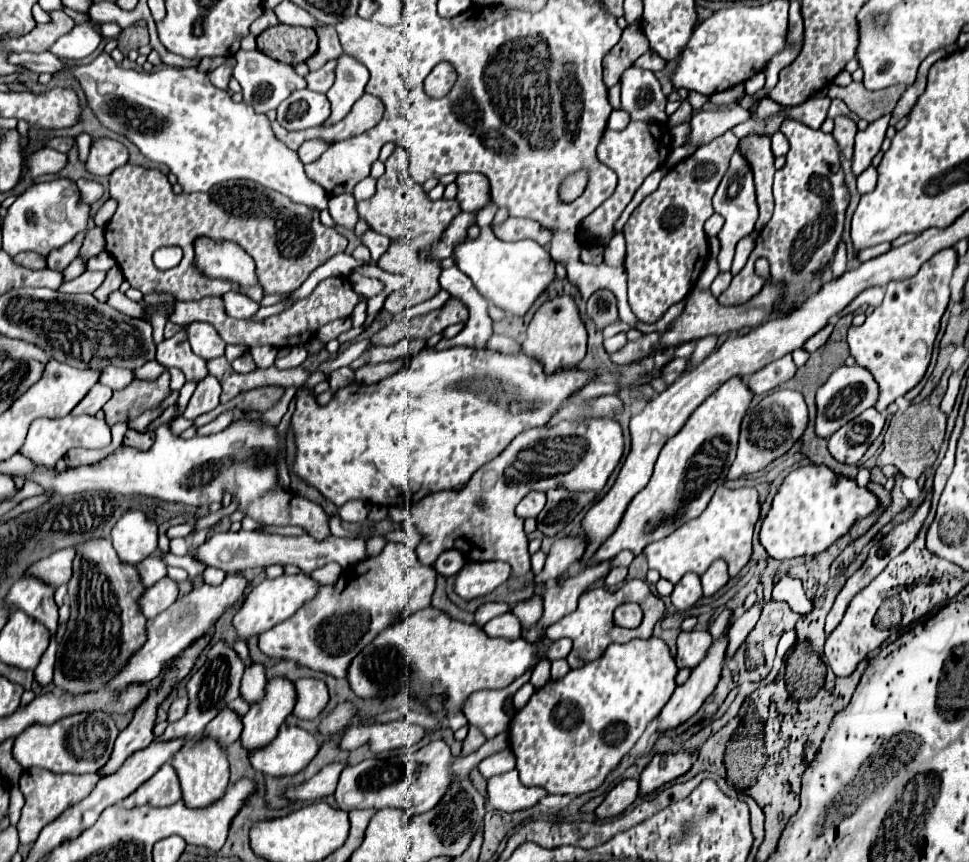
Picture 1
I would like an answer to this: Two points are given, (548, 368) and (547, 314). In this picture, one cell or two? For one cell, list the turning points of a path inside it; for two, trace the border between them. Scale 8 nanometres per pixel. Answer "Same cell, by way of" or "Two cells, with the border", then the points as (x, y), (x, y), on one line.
Same cell, by way of (549, 341)

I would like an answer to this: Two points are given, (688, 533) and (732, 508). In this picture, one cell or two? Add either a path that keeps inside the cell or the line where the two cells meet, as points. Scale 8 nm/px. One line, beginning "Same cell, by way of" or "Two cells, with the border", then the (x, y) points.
Same cell, by way of (710, 525)

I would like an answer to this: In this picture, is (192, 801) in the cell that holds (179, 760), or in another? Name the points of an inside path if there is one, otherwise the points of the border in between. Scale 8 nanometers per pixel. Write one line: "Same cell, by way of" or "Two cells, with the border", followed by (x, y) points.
Same cell, by way of (188, 781)

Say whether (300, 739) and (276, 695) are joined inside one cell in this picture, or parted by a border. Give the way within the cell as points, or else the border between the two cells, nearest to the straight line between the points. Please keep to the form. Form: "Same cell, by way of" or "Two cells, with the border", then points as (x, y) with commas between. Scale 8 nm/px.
Two cells, with the border (249, 753), (254, 752), (255, 750), (261, 750), (261, 748), (266, 748), (277, 737), (277, 734), (279, 733), (281, 726), (285, 723)

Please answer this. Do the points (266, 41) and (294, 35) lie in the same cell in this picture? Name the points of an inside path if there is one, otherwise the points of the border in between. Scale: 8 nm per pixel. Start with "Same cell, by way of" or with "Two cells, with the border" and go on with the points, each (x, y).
Same cell, by way of (280, 37)

